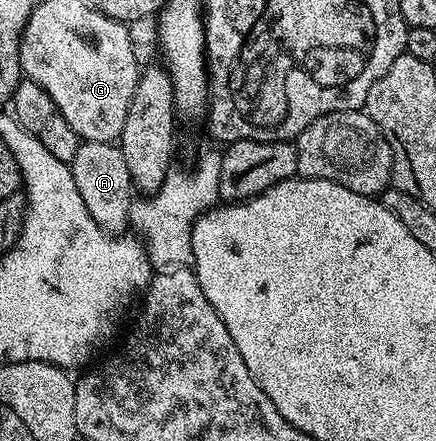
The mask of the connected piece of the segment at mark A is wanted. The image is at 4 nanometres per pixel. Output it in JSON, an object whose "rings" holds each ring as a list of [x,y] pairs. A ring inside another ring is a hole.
{"rings":[[[81,142],[69,169],[74,175],[75,186],[78,187],[78,193],[90,212],[90,217],[103,227],[105,232],[121,232],[121,228],[129,224],[129,207],[134,200],[134,186],[120,147],[115,142]]]}

